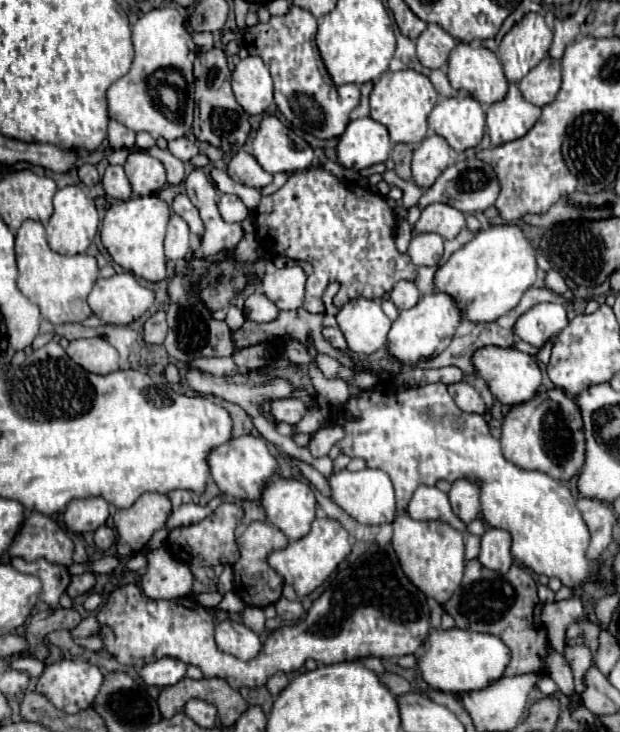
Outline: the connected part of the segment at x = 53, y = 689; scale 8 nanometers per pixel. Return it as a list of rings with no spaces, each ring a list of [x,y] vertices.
[[[63,659],[45,667],[37,683],[37,693],[47,695],[57,709],[77,713],[93,703],[101,683],[103,675],[97,665],[79,659]]]

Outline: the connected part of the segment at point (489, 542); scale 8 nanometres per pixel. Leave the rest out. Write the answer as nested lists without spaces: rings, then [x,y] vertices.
[[[489,527],[481,537],[481,553],[479,561],[497,573],[507,573],[513,563],[511,557],[511,533],[505,529]]]

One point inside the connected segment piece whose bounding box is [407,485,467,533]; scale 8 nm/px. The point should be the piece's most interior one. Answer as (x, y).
(428, 503)

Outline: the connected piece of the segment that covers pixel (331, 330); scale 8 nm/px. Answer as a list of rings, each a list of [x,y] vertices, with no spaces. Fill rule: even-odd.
[[[325,327],[325,329],[323,329],[323,337],[325,337],[335,349],[347,349],[345,337],[343,337],[343,333],[341,333],[339,327]]]

